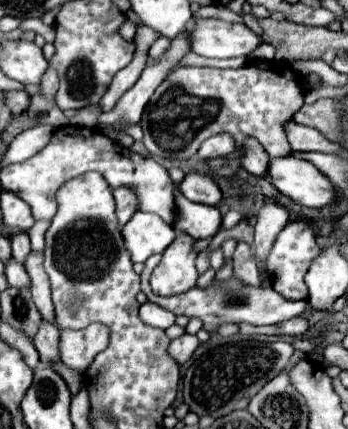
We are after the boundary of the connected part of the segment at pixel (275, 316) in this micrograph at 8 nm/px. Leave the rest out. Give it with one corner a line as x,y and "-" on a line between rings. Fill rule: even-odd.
155,254
145,262
145,270
141,274
141,290
145,292
145,296
149,298
149,302
153,304
159,304
167,310
171,310
173,314
183,314
187,318
199,318
203,322
203,328
209,332
209,334
215,334
217,328
221,324
227,324
227,322
247,322
247,324
253,324
253,326
261,326
261,324
279,324
287,318
295,318
295,316
301,316
305,306
307,306
307,300
297,300
297,302
291,302
291,300
285,300
281,294
277,294
273,288
261,288
261,286
247,286
243,284
241,280
237,278
229,278
225,282
217,282
213,280
207,288
193,288
193,290
187,290
185,294
179,294
179,296
171,296
171,298
161,298
157,294
151,292
151,286
149,286
149,276
152,275
154,268
161,261
162,255

